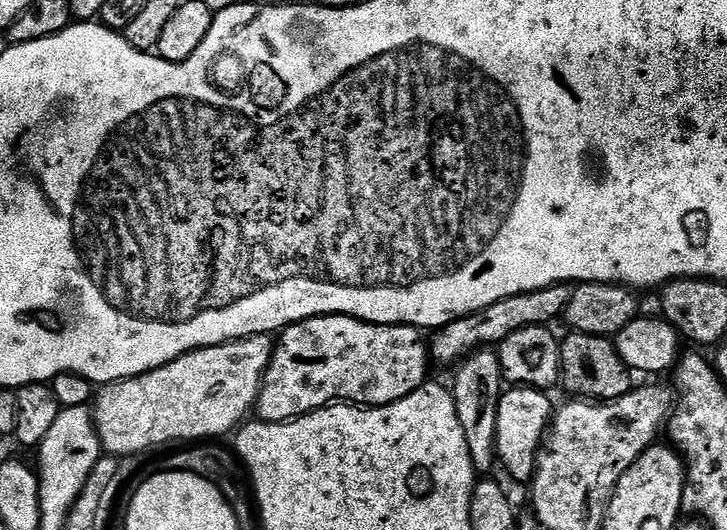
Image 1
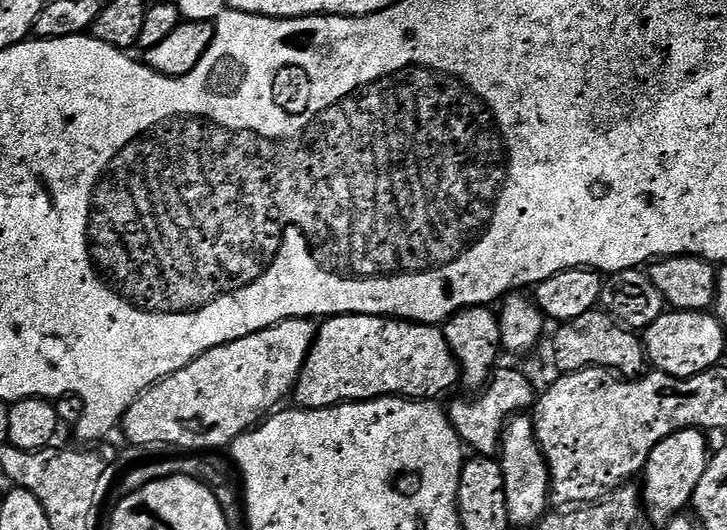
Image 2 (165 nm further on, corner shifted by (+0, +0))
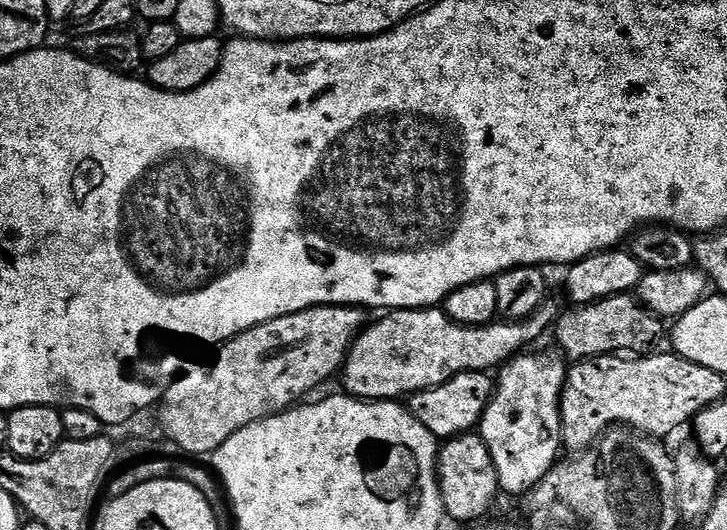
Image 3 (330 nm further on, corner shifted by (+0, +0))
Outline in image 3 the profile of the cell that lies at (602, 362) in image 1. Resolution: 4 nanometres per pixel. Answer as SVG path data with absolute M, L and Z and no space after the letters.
M632 294L611 296L593 304L578 304L569 309L569 312L568 309L561 311L554 325L554 336L556 332L556 340L565 352L563 355L572 362L591 360L593 356L644 354L655 349L652 347L666 336L665 321L654 315Z

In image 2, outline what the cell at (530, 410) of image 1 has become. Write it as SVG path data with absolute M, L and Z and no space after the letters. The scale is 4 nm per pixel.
M500 366L482 391L468 399L472 400L456 400L452 405L447 405L448 421L459 434L460 443L475 455L495 457L500 451L500 440L504 437L508 421L517 414L527 413L535 405L538 388L532 385L530 377L523 376L518 369Z

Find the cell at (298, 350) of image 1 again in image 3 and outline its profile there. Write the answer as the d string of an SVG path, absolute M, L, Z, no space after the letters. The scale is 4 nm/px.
M545 298L538 306L538 310L534 310L534 314L527 316L525 320L507 321L500 318L491 324L459 324L436 306L389 311L381 315L384 316L381 320L376 320L373 324L371 321L353 340L342 369L343 391L355 396L357 400L399 401L401 398L413 396L416 392L442 386L450 378L463 372L491 373L507 364L509 360L513 360L515 356L531 349L528 347L535 340L542 339L547 332L549 335L550 329L559 320L562 311L562 305L552 299Z

